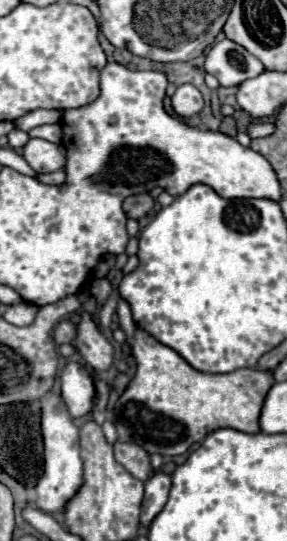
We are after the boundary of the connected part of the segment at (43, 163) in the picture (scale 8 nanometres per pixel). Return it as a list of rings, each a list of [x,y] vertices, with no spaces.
[[[32,138],[24,146],[24,158],[38,174],[56,172],[66,164],[66,148],[42,138]]]

